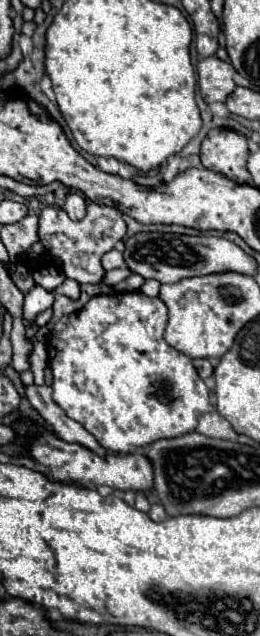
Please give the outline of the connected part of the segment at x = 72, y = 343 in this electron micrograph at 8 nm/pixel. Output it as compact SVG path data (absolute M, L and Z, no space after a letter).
M115 292L115 294L93 296L79 312L63 316L55 324L55 328L53 328L53 332L51 332L49 340L47 340L49 366L53 370L53 402L57 406L61 406L69 418L73 418L79 424L83 424L97 438L97 442L107 450L113 450L117 454L131 454L131 452L137 452L139 448L143 448L143 446L147 446L147 444L151 444L151 442L155 442L159 438L177 438L177 436L189 434L189 432L193 432L197 428L199 416L213 408L211 402L209 402L209 388L199 378L197 370L193 368L191 358L181 354L179 350L175 350L173 346L169 346L165 342L165 338L163 338L165 326L167 326L167 308L165 308L165 302L161 298L149 298L143 292Z

